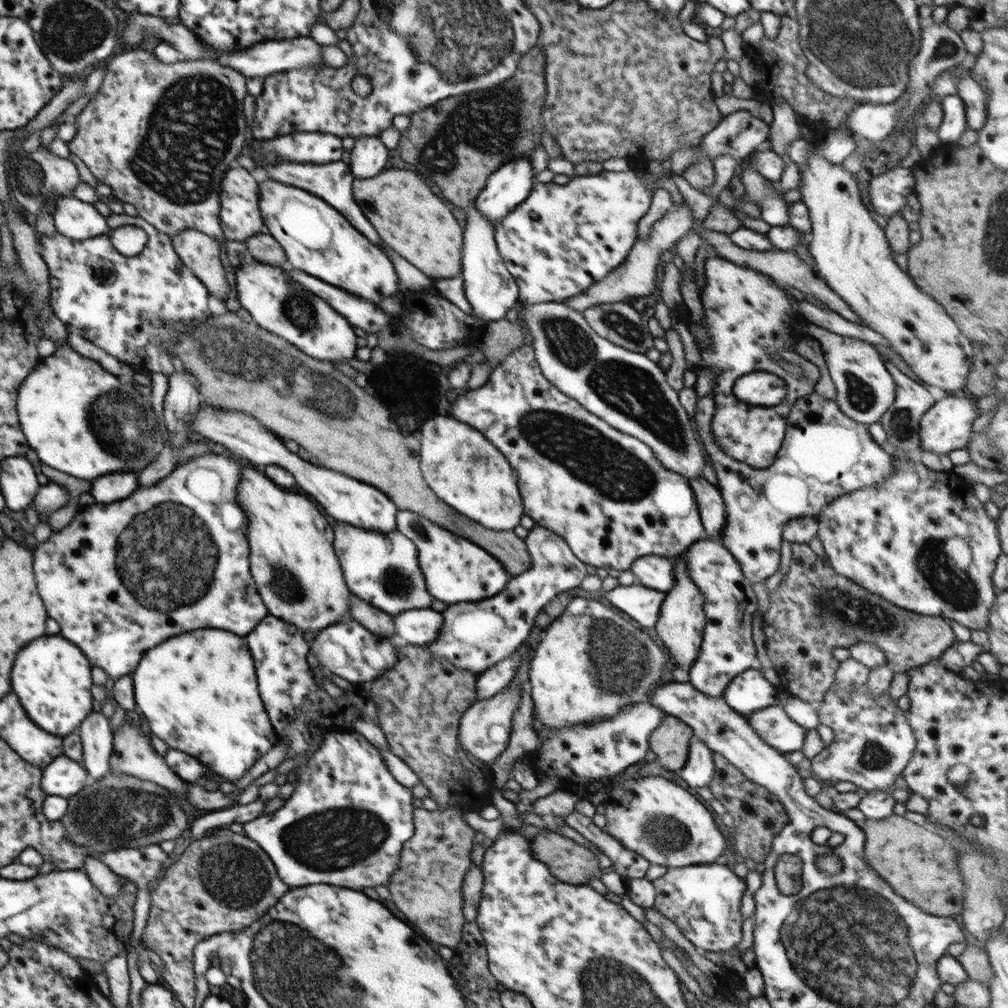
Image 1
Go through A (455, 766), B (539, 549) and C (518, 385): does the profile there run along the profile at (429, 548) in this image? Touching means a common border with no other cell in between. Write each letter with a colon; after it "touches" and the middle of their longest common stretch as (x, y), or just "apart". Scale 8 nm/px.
A: apart
B: touches (482, 599)
C: apart

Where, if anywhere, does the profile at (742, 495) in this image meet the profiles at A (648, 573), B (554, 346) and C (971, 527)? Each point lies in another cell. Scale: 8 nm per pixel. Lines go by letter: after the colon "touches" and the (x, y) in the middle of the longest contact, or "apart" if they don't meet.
A: apart
B: touches (698, 434)
C: touches (861, 487)

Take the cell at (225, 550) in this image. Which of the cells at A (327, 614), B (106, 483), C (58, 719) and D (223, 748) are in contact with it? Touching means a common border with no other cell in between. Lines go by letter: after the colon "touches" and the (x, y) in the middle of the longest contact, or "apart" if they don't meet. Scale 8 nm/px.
A: touches (248, 544)
B: touches (116, 500)
C: touches (77, 647)
D: touches (185, 632)

